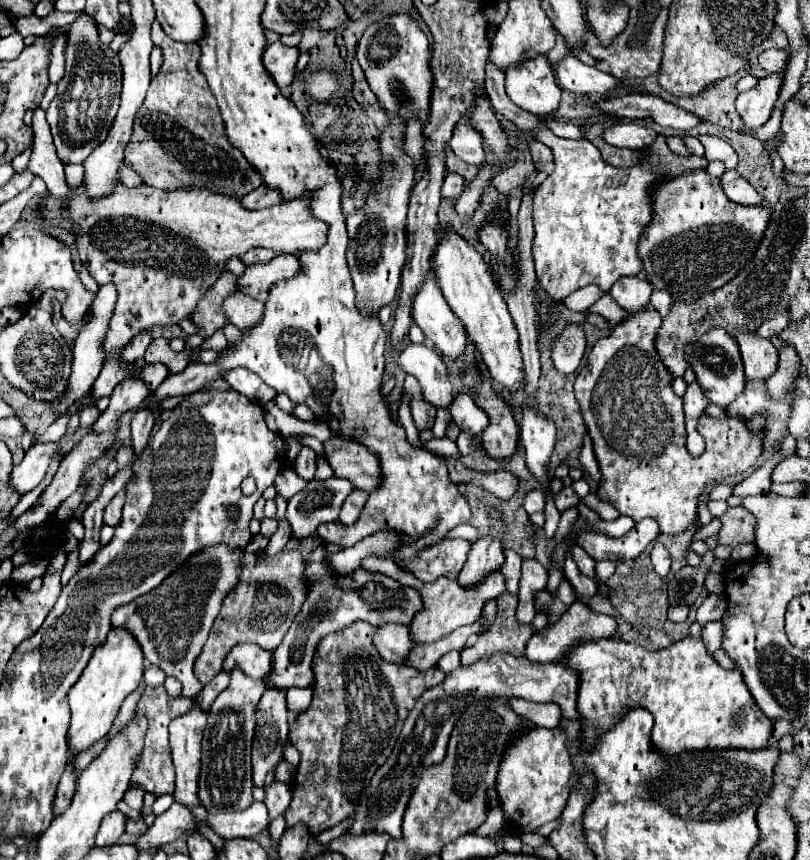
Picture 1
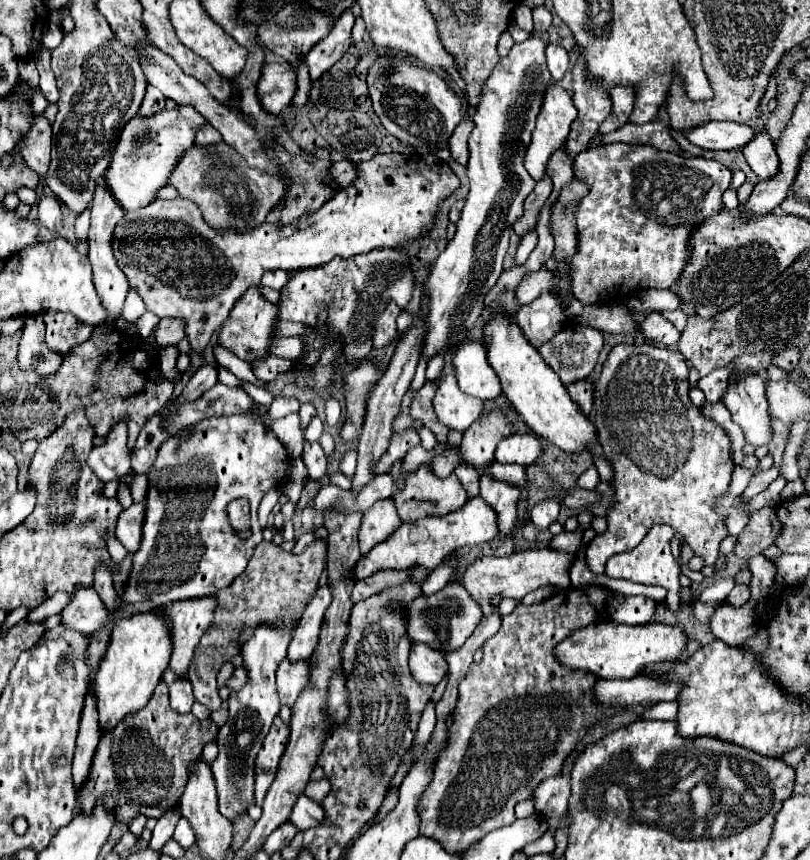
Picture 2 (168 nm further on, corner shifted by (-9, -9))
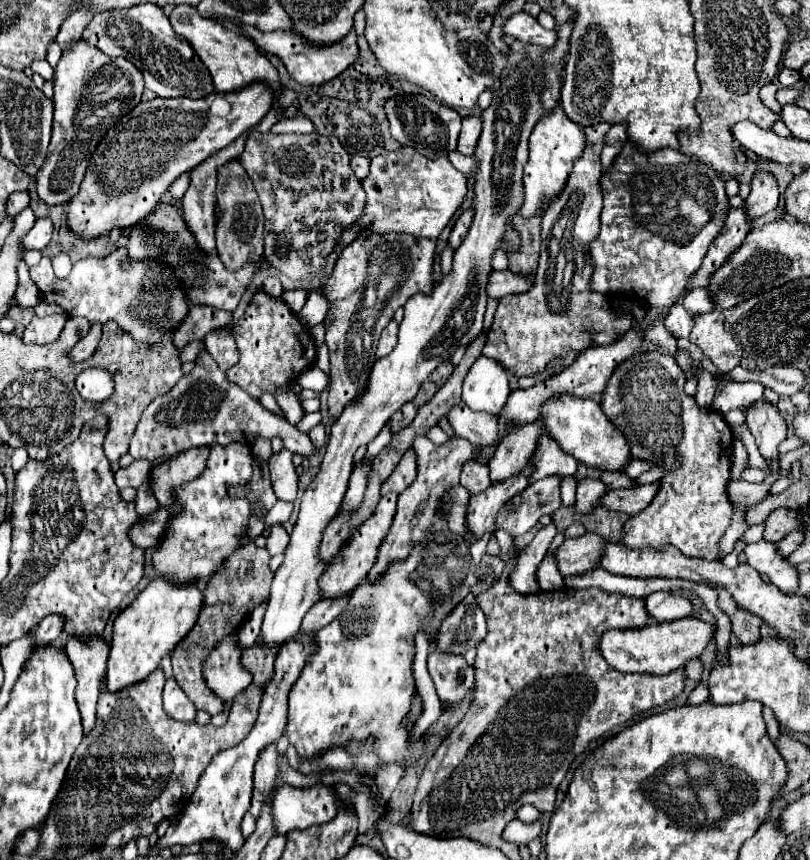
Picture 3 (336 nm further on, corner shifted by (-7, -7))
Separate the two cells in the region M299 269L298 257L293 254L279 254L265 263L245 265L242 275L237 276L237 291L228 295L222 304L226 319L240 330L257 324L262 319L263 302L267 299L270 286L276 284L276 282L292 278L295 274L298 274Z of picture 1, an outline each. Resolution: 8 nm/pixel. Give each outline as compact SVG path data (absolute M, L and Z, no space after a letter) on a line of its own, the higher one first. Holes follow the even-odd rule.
M279 254L265 263L245 265L242 275L237 276L237 291L263 303L270 286L292 278L298 274L299 269L298 257L293 254Z
M234 291L222 304L224 315L236 328L244 330L257 324L262 319L262 302L248 296L242 291Z

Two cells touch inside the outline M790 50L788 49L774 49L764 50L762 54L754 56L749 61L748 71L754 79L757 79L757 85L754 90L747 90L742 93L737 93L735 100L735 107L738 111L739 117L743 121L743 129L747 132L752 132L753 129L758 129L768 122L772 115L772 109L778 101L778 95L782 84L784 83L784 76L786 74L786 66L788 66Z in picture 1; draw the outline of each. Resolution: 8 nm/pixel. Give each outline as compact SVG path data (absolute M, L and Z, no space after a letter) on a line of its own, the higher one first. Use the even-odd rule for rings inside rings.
M774 49L764 50L762 54L754 56L749 61L748 71L754 79L761 79L773 73L781 73L788 66L790 50Z
M786 69L781 70L781 73L757 79L754 90L737 93L735 107L743 121L745 131L752 132L753 129L758 129L768 122L772 109L778 101L785 74Z

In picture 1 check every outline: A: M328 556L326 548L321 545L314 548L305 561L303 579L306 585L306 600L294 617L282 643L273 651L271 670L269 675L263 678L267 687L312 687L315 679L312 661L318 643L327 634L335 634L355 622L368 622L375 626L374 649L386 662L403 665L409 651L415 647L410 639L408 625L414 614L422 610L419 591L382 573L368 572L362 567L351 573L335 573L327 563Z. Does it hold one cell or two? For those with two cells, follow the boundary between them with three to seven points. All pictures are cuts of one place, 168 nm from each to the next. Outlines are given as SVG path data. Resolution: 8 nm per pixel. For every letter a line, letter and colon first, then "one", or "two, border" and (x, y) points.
A: two, border (407, 625), (387, 622), (375, 627)

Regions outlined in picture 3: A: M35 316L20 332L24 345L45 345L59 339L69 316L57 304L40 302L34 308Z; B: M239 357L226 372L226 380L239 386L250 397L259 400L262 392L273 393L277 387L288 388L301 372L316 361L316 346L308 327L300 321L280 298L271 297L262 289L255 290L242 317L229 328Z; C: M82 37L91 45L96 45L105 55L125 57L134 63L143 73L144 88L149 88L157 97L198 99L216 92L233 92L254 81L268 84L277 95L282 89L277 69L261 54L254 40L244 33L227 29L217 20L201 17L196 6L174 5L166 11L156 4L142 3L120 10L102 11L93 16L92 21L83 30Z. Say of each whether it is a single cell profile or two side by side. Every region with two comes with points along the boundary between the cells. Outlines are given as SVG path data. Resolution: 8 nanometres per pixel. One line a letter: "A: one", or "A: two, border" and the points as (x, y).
A: two, border (64, 314), (53, 313), (42, 317), (35, 316)
B: one
C: two, border (167, 11), (168, 21), (172, 28), (198, 56), (208, 71), (216, 91)

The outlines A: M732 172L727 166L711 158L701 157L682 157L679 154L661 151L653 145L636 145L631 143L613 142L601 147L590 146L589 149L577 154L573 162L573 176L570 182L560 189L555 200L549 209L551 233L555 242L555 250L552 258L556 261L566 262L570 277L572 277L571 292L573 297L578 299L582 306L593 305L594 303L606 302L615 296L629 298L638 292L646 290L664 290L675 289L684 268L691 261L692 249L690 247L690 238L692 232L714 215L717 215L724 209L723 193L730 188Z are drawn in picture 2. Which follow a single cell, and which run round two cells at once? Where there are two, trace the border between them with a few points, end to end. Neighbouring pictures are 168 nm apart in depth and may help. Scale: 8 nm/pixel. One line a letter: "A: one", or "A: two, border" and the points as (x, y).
A: two, border (573, 175), (584, 181), (588, 189), (587, 194), (576, 204), (576, 251), (566, 262)

